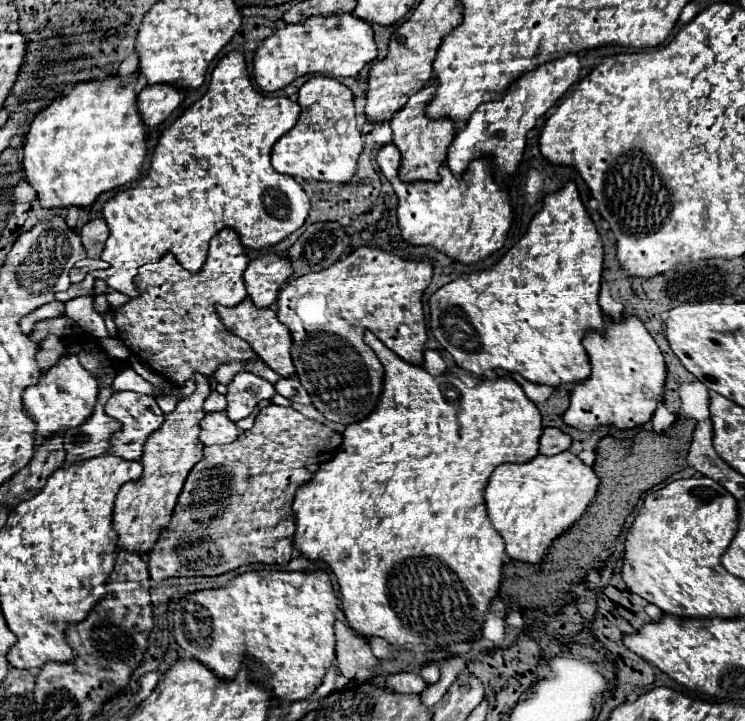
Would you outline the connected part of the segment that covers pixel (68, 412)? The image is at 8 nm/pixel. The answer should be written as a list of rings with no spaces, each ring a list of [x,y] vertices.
[[[63,356],[57,366],[53,366],[47,374],[39,378],[35,386],[29,386],[23,392],[23,408],[35,420],[35,438],[41,444],[45,438],[51,438],[57,432],[65,432],[77,428],[89,420],[95,410],[99,396],[99,382],[97,378],[87,372],[75,356]]]

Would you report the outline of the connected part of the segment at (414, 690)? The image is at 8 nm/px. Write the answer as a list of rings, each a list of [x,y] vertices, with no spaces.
[[[413,672],[393,674],[385,680],[385,688],[395,694],[421,694],[425,690],[425,686],[427,684],[423,682],[423,678]]]

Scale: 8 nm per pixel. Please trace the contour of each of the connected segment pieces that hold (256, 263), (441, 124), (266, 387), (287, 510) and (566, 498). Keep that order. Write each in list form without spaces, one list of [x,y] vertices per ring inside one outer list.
[[[265,254],[249,262],[243,272],[243,280],[249,292],[249,298],[257,308],[267,308],[277,300],[281,284],[293,274],[291,264],[285,256]]]
[[[431,82],[425,90],[419,90],[407,104],[403,110],[399,110],[393,116],[391,122],[391,130],[393,130],[393,144],[399,148],[401,152],[401,168],[399,168],[399,178],[403,182],[417,182],[417,180],[439,180],[439,166],[447,160],[447,148],[449,142],[453,142],[455,138],[455,124],[447,118],[441,120],[431,120],[425,116],[425,108],[433,96],[433,92],[437,90],[437,84]]]
[[[241,372],[233,378],[233,382],[227,386],[227,416],[237,422],[253,412],[253,408],[261,400],[271,400],[275,396],[273,384],[267,380],[253,376],[249,372]]]
[[[271,404],[257,414],[255,426],[243,432],[233,444],[209,446],[205,456],[191,470],[169,528],[149,552],[149,574],[155,582],[173,576],[219,576],[247,564],[289,564],[293,558],[293,512],[291,504],[301,484],[313,474],[305,468],[313,462],[331,460],[341,448],[341,434],[329,426],[299,414],[293,408]]]
[[[561,452],[557,456],[535,456],[525,464],[501,464],[489,478],[485,502],[495,530],[505,540],[511,560],[537,564],[541,562],[553,540],[569,530],[593,502],[599,478],[593,468],[583,464],[575,454]]]

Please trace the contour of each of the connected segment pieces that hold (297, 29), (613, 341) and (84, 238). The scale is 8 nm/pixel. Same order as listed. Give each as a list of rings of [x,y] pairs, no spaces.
[[[317,16],[307,18],[303,24],[285,24],[265,38],[253,56],[253,76],[261,90],[277,92],[289,86],[295,78],[305,74],[327,74],[333,78],[339,76],[357,76],[365,64],[377,58],[377,46],[373,40],[373,30],[369,22],[353,16]]]
[[[635,316],[623,318],[621,322],[607,318],[607,330],[603,334],[589,332],[583,342],[591,358],[593,374],[589,380],[575,384],[571,392],[571,406],[563,414],[565,424],[583,432],[595,432],[601,426],[631,430],[649,422],[657,406],[665,402],[667,366],[663,352],[643,322]]]
[[[95,218],[95,220],[87,222],[81,230],[81,242],[87,250],[87,256],[91,256],[91,258],[101,256],[107,238],[109,238],[109,228],[103,218]]]

